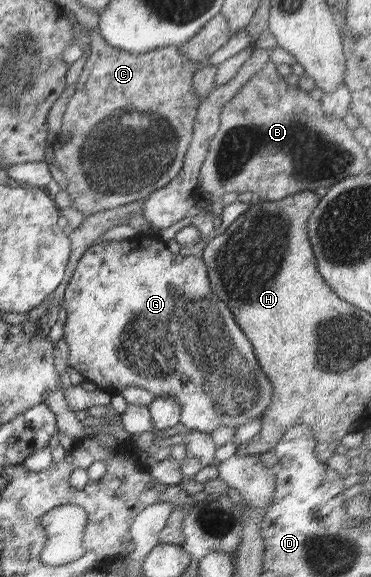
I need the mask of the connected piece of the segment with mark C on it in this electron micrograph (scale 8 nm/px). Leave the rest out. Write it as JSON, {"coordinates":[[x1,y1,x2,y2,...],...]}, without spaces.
{"coordinates":[[99,28,92,29,89,33,89,44,91,45,90,56,86,60,86,63,84,63,82,72,76,82,76,92,70,97,70,101,66,105,62,125,60,125,60,130,56,133,55,143,52,145,56,164,60,166,60,170,64,171,64,189,67,190,67,193,70,194,74,202,71,209,76,209,85,218,96,213,101,213,102,211,127,205,128,203,144,200,154,191,164,188,170,181,173,181,178,176,178,172,184,167,185,154,193,138,194,122,198,106,202,102,200,97,196,97,192,84,193,75,199,66,196,62,190,61,186,55,182,55,178,46,162,47,141,54,130,53,107,44,106,40,100,35]]}

